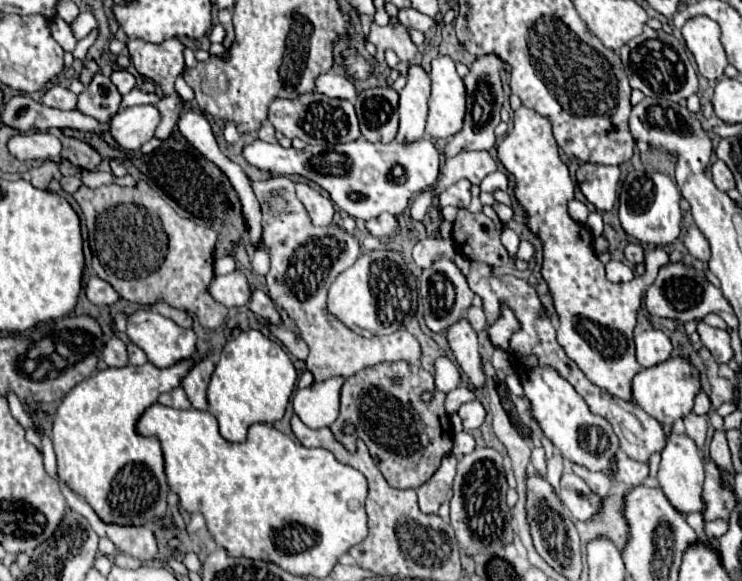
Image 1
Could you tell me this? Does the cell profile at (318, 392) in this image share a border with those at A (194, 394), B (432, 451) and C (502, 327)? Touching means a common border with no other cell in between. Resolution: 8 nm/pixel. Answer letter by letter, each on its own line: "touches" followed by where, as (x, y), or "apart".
A: apart
B: touches (339, 404)
C: apart

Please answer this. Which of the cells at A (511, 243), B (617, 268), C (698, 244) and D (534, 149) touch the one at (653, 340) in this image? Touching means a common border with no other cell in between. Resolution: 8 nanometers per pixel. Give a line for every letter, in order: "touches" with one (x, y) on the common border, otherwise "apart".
A: apart
B: apart
C: apart
D: touches (637, 361)

